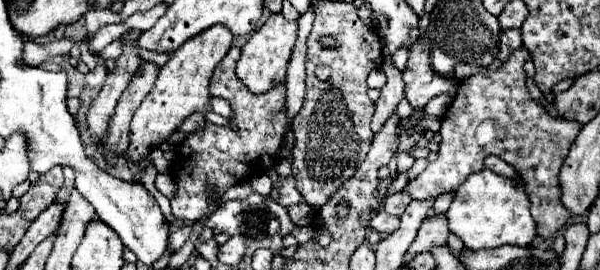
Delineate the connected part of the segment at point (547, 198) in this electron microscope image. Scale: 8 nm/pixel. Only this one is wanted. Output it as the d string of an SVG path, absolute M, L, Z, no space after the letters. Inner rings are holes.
M520 47L490 75L474 73L460 81L456 99L442 117L440 155L428 163L416 181L406 185L412 199L436 199L442 193L456 191L470 173L484 169L488 155L496 155L512 165L524 181L538 237L554 237L554 233L570 221L570 213L566 213L560 201L562 189L558 173L582 127L576 121L550 117L544 107L530 97L524 73L524 63L530 59L530 51Z

